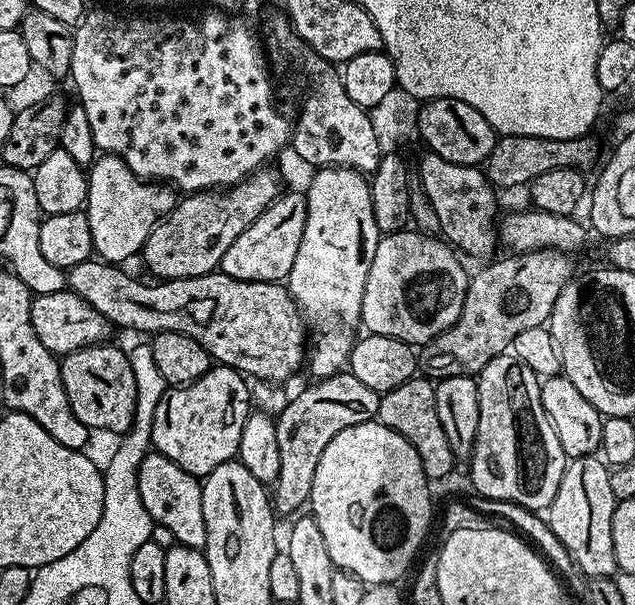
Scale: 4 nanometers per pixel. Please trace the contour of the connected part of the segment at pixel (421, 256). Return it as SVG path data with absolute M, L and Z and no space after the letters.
M404 228L398 234L382 235L377 252L373 252L373 264L365 280L362 329L368 334L393 336L416 348L432 342L438 334L445 332L445 328L454 324L461 314L461 304L465 302L469 274L463 271L458 257L460 255L446 241L411 228Z

